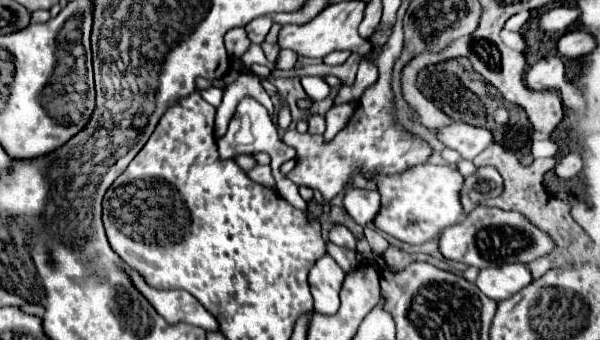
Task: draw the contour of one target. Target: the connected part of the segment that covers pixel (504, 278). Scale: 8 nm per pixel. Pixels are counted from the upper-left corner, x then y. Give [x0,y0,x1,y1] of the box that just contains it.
[475,265,533,301]

